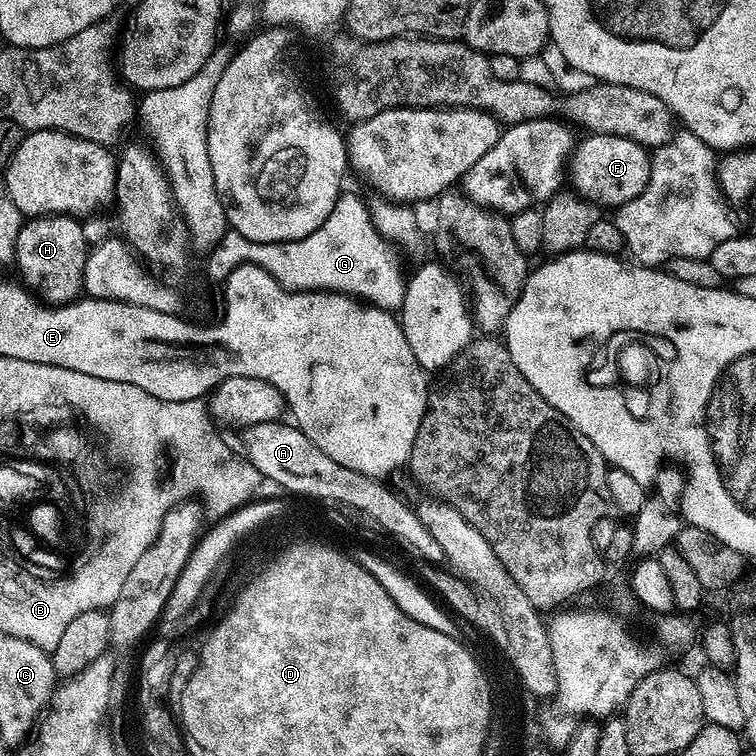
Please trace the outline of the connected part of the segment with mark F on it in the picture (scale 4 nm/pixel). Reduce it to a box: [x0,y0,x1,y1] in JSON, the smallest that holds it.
[566,134,652,210]

